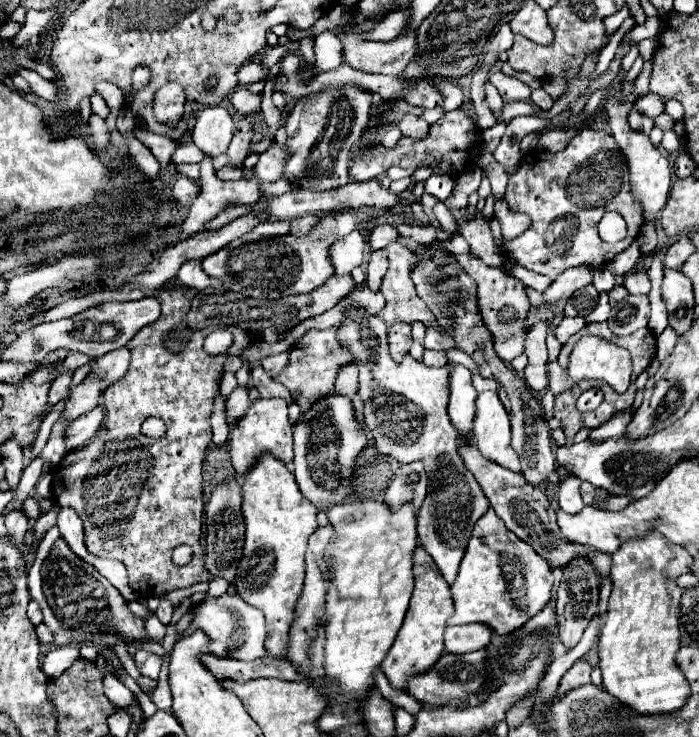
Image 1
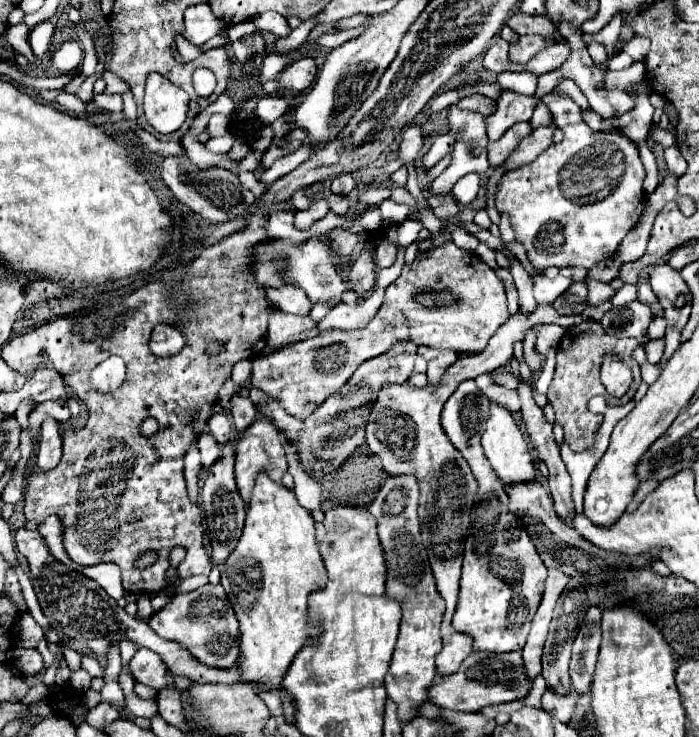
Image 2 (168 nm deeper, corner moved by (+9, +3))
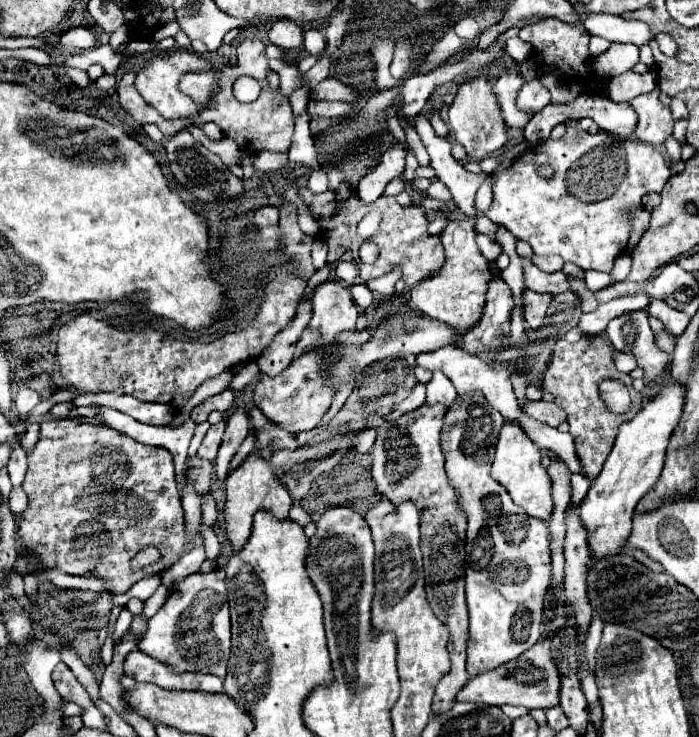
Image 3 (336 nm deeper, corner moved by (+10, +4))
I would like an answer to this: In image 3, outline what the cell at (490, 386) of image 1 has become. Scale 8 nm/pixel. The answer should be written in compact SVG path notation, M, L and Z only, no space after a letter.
M528 401L528 405L524 407L524 413L528 413L530 417L534 417L550 427L558 427L560 423L566 421L564 409L560 409L556 403L546 403L546 401L538 401L538 403Z

